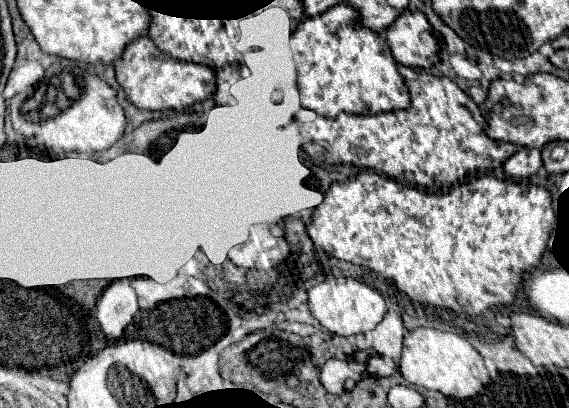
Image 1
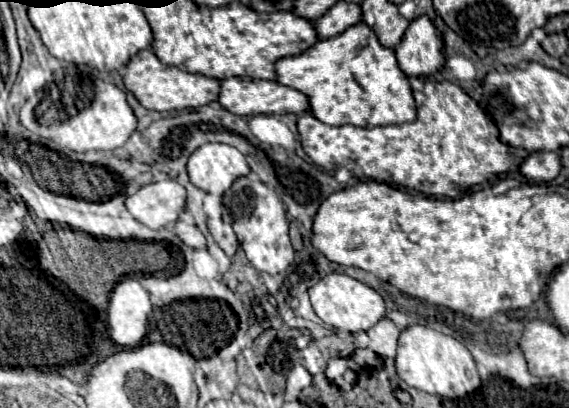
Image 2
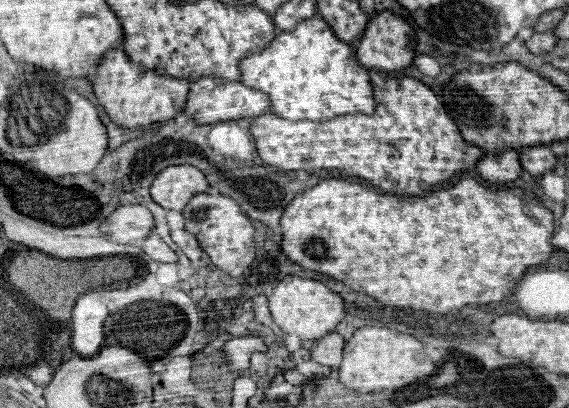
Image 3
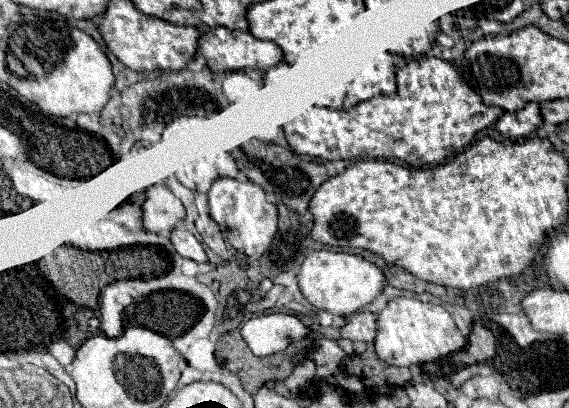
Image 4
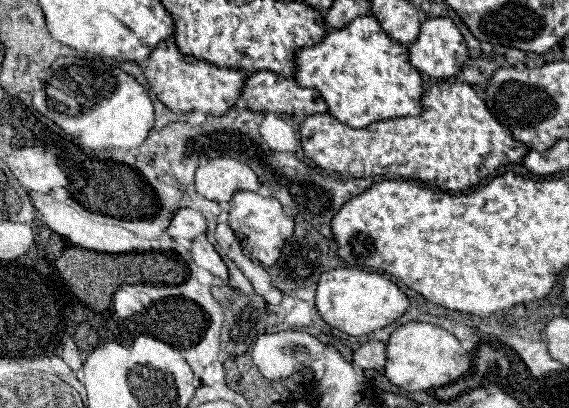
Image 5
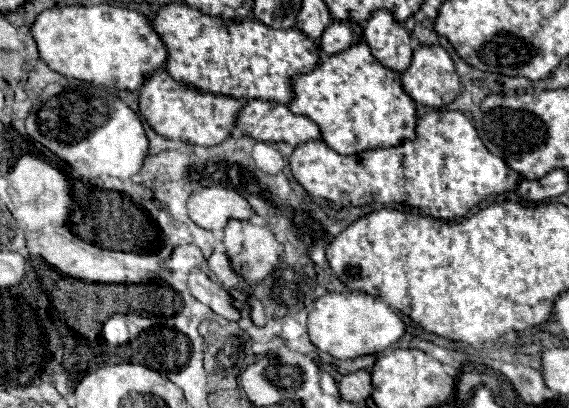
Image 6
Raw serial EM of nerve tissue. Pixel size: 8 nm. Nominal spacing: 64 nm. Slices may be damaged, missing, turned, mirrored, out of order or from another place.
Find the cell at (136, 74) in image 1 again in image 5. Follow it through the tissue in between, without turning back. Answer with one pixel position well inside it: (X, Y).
(183, 84)

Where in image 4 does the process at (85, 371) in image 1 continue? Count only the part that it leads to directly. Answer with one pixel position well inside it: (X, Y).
(124, 378)

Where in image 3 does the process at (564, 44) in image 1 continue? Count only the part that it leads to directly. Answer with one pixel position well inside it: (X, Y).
(548, 21)

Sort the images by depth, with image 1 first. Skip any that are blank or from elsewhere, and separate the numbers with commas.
1, 2, 3, 4, 5, 6

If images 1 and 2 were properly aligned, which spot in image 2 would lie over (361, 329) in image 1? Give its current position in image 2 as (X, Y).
(358, 326)

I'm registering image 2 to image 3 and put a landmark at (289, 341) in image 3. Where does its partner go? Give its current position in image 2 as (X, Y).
(338, 330)

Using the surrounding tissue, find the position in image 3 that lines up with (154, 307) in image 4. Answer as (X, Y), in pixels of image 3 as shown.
(130, 322)

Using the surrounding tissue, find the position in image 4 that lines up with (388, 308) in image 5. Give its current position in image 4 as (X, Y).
(372, 283)

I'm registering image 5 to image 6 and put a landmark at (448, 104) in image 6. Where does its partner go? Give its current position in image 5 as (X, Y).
(459, 77)

